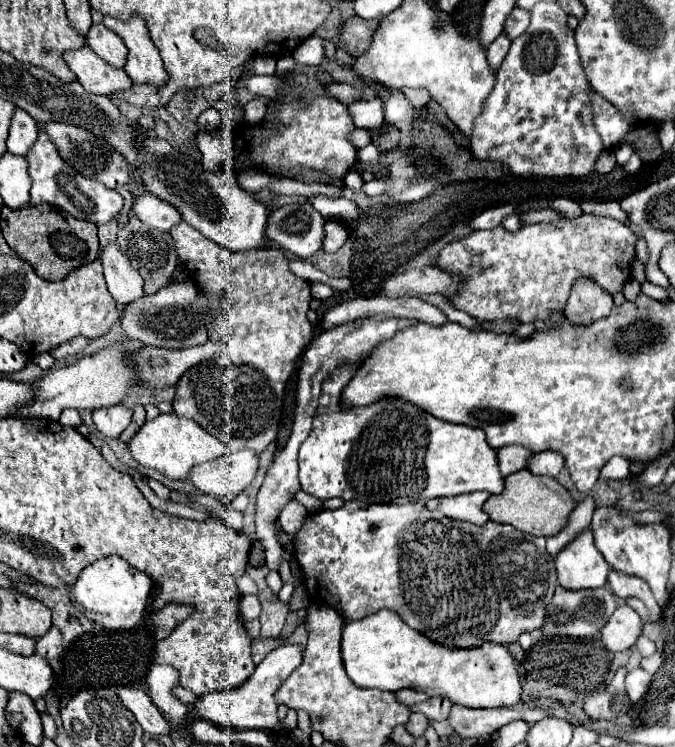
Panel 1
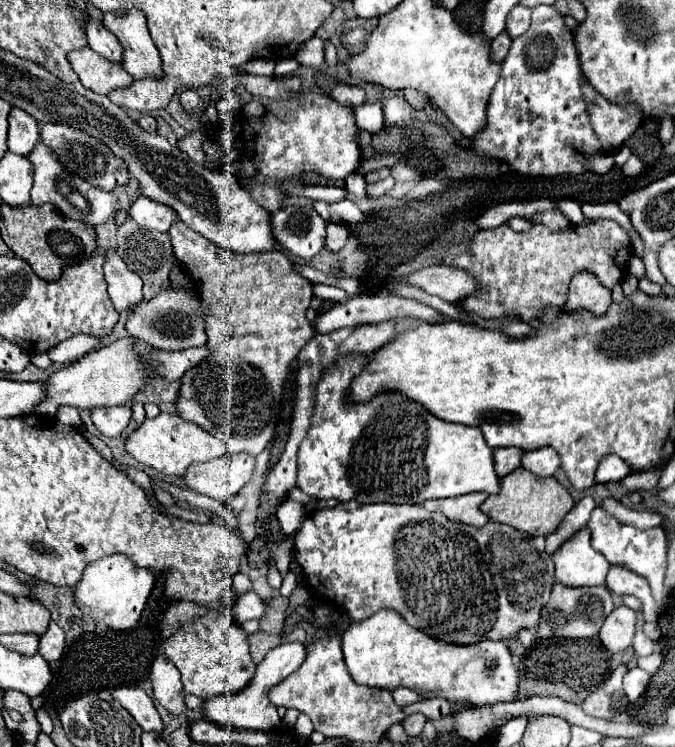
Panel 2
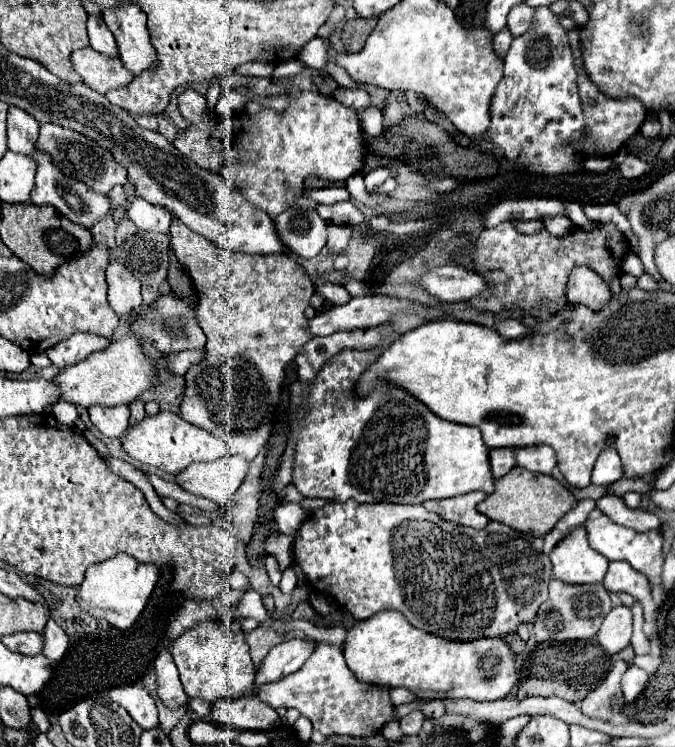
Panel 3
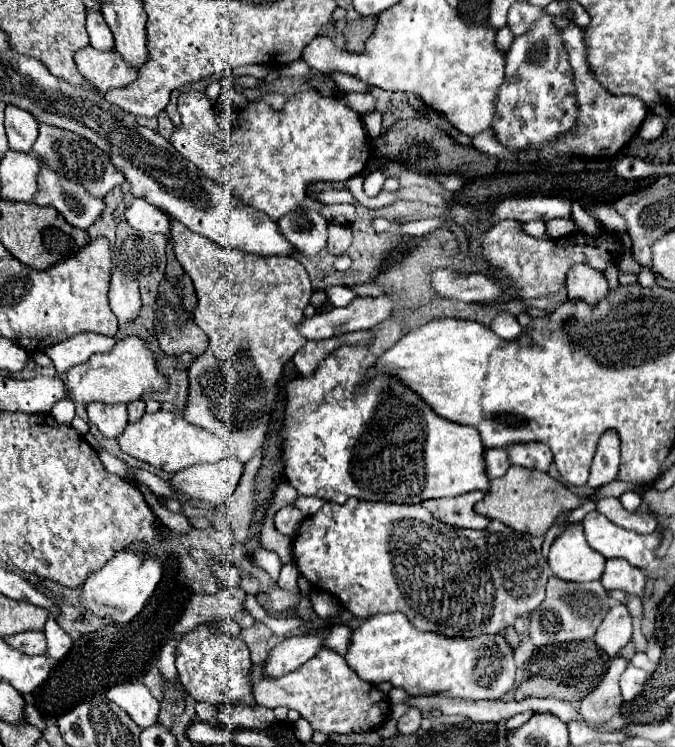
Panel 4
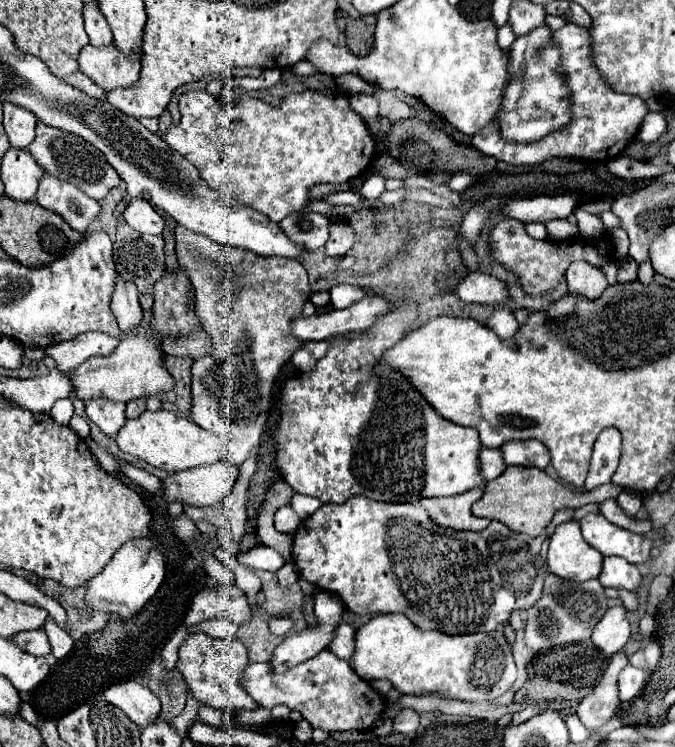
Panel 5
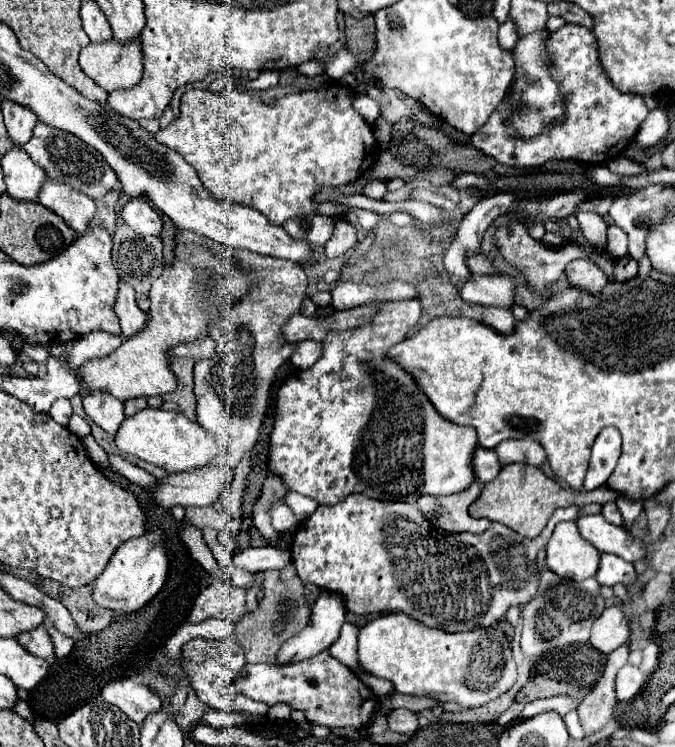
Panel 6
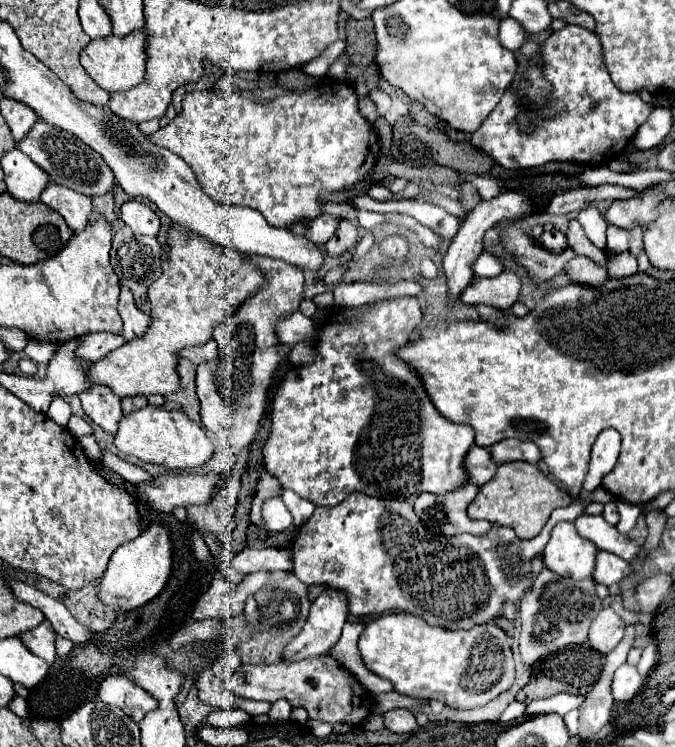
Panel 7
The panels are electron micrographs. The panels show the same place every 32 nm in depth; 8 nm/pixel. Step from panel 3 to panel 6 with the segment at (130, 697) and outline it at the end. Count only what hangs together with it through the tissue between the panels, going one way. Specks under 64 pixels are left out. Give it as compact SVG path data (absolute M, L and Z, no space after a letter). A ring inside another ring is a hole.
M122 678L102 688L102 698L108 704L118 706L130 720L142 724L148 714L160 710L160 698L134 678Z

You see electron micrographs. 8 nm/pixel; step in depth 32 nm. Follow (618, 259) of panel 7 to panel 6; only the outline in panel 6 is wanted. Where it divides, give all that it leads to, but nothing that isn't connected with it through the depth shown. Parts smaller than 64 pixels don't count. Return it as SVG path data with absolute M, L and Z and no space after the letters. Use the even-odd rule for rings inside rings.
M624 256L620 260L616 260L614 264L614 276L618 282L624 282L624 280L630 280L638 274L638 262L630 256Z

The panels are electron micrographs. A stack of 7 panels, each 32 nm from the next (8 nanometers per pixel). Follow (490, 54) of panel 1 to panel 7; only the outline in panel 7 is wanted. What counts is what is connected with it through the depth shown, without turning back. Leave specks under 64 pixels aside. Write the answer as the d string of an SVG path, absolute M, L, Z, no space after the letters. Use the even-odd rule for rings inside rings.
M506 18L500 22L500 44L508 50L516 50L520 46L520 42L524 42L526 34L522 32L520 24L514 22L512 18Z

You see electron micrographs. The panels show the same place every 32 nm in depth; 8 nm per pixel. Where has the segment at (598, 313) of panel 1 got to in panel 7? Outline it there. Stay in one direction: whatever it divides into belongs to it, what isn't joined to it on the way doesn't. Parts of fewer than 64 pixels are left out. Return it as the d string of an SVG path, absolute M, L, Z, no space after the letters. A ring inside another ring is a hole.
M576 256L572 262L568 262L566 274L570 282L590 288L600 288L600 284L604 284L604 280L608 278L606 270L586 256Z

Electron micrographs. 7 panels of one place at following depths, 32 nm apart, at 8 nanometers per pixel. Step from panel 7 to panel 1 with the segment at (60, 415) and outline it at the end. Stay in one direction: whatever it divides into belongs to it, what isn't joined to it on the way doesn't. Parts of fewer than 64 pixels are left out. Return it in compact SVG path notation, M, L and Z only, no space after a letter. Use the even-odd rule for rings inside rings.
M72 408L64 410L62 416L60 416L60 424L62 424L62 426L70 426L70 428L78 428L78 426L82 424L78 410L72 410Z

